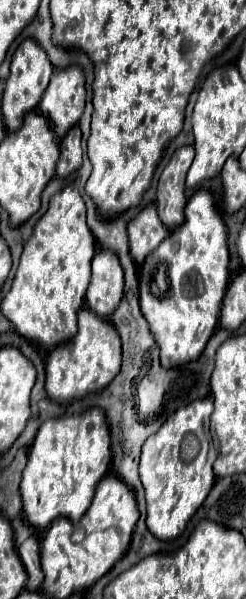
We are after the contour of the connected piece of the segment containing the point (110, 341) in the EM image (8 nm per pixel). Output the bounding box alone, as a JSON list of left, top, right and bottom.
[47,308,121,404]

